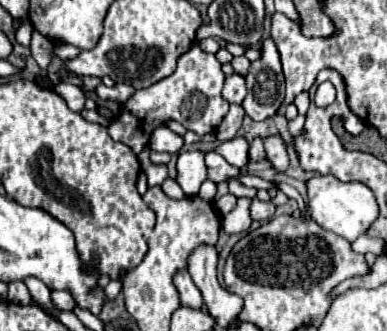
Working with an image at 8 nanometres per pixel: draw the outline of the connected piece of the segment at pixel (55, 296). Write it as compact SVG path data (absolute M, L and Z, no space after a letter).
M54 290L54 292L50 294L50 298L52 298L52 304L54 304L54 308L56 308L56 310L72 312L72 310L74 310L74 306L76 306L76 302L74 302L72 294L70 294L70 292L64 292L64 290Z

